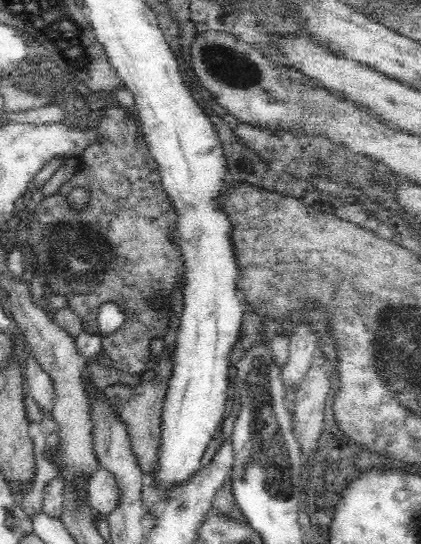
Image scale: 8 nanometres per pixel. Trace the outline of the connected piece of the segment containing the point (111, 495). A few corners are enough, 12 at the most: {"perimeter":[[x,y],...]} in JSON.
{"perimeter":[[99,468],[88,480],[88,503],[108,516],[121,490],[110,471]]}

